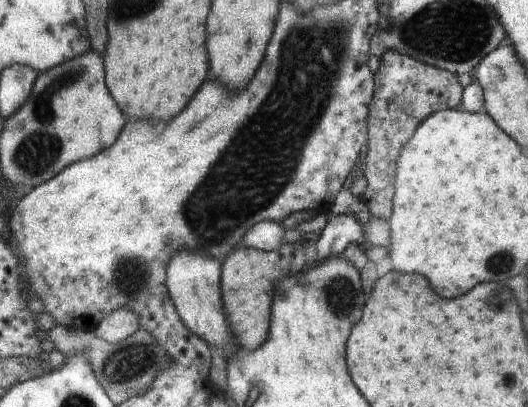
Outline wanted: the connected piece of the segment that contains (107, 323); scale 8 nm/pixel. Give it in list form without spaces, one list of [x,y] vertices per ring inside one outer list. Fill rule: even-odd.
[[[127,306],[126,309],[114,311],[102,319],[94,333],[102,340],[116,344],[131,337],[138,330],[139,317],[131,311],[131,306]]]

